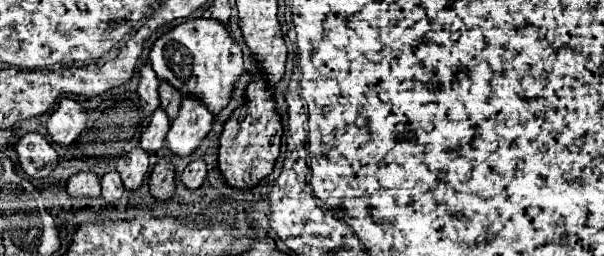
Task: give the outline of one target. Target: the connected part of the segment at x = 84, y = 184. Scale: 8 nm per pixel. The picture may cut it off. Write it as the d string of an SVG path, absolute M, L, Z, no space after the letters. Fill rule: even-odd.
M92 172L74 174L68 180L66 192L72 198L96 198L96 196L100 196L100 178L96 174L92 174Z

